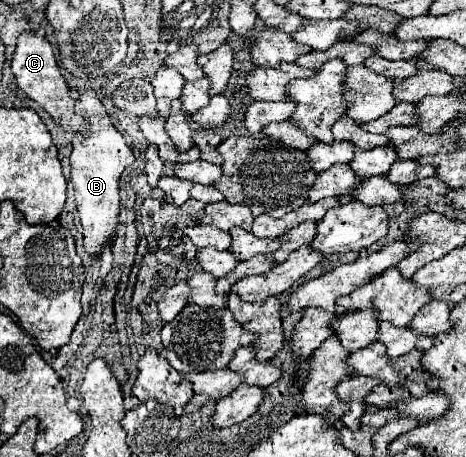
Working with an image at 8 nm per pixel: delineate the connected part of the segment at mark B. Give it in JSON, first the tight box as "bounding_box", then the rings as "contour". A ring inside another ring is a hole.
{"bounding_box":[71,88,135,256],"contour":[[[93,88],[77,92],[75,110],[85,118],[85,130],[89,134],[87,138],[83,138],[79,132],[73,136],[71,182],[75,186],[75,202],[83,226],[85,250],[87,254],[95,256],[101,252],[103,244],[115,236],[119,214],[119,178],[121,172],[129,164],[133,164],[135,156],[127,146],[125,138],[121,136],[121,132],[111,124],[111,118]]]}

